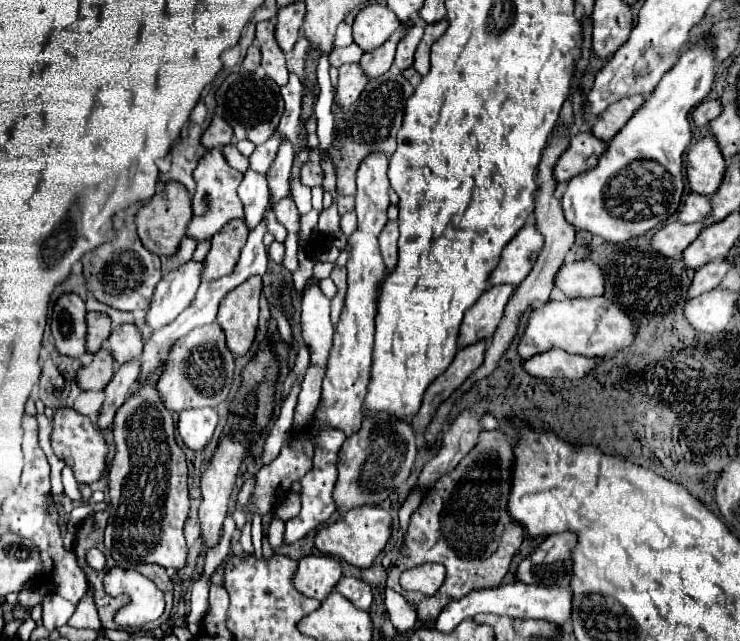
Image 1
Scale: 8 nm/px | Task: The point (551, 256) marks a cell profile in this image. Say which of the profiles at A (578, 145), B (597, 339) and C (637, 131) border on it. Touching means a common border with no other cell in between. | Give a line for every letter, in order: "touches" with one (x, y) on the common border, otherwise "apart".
A: touches (557, 160)
B: touches (539, 304)
C: touches (566, 219)

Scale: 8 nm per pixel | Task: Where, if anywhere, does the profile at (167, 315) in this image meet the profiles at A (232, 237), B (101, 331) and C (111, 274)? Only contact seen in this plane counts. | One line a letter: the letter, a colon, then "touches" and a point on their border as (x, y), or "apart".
A: touches (202, 271)
B: apart
C: touches (152, 295)

